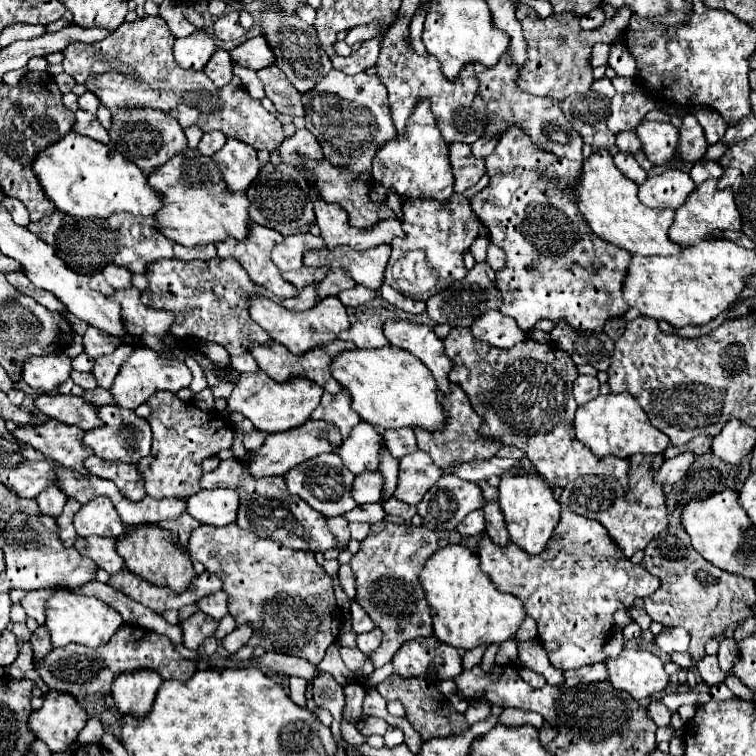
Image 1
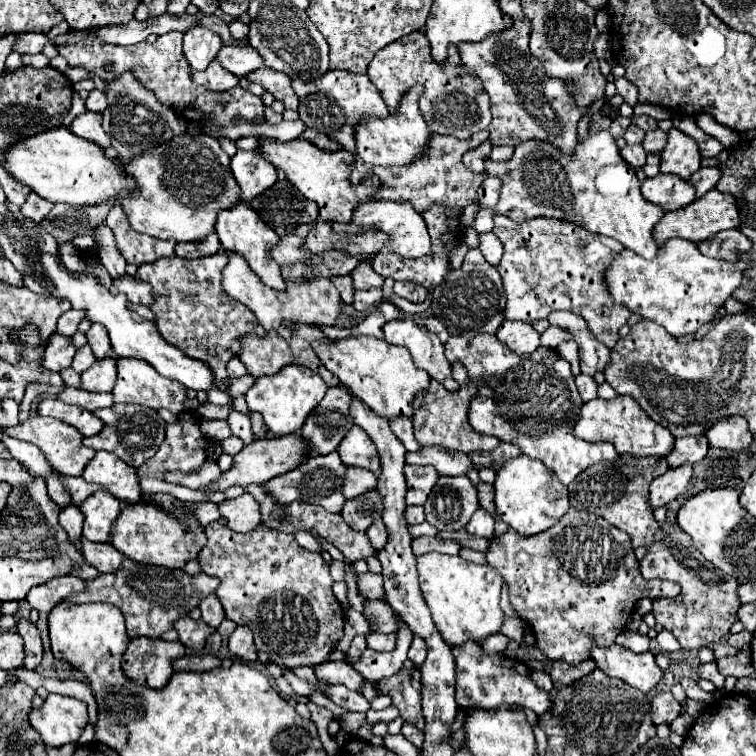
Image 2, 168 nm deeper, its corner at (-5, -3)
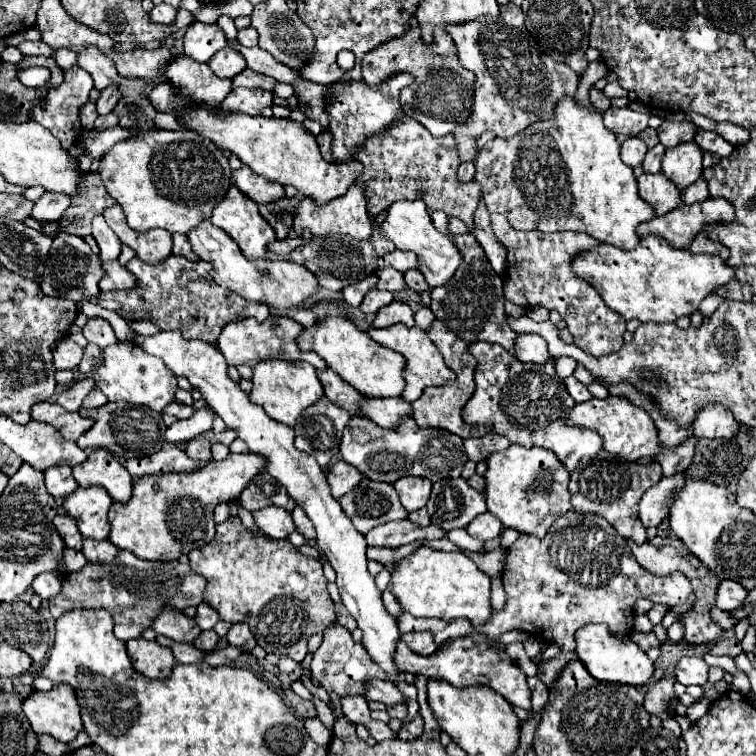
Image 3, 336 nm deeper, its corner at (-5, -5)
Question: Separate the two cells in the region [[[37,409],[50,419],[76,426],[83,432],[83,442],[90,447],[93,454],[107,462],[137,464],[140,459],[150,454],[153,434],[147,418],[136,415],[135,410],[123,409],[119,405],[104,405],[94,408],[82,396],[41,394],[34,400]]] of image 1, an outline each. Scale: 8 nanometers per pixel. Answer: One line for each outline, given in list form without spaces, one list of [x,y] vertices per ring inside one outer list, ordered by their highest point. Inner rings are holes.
[[[41,394],[34,400],[37,409],[50,419],[76,426],[83,432],[91,431],[103,424],[97,408],[88,403],[82,396],[53,394]]]
[[[104,405],[97,408],[103,424],[85,432],[83,442],[93,454],[107,462],[137,464],[140,459],[150,454],[153,434],[147,418],[136,415],[135,410],[123,409],[119,405]]]

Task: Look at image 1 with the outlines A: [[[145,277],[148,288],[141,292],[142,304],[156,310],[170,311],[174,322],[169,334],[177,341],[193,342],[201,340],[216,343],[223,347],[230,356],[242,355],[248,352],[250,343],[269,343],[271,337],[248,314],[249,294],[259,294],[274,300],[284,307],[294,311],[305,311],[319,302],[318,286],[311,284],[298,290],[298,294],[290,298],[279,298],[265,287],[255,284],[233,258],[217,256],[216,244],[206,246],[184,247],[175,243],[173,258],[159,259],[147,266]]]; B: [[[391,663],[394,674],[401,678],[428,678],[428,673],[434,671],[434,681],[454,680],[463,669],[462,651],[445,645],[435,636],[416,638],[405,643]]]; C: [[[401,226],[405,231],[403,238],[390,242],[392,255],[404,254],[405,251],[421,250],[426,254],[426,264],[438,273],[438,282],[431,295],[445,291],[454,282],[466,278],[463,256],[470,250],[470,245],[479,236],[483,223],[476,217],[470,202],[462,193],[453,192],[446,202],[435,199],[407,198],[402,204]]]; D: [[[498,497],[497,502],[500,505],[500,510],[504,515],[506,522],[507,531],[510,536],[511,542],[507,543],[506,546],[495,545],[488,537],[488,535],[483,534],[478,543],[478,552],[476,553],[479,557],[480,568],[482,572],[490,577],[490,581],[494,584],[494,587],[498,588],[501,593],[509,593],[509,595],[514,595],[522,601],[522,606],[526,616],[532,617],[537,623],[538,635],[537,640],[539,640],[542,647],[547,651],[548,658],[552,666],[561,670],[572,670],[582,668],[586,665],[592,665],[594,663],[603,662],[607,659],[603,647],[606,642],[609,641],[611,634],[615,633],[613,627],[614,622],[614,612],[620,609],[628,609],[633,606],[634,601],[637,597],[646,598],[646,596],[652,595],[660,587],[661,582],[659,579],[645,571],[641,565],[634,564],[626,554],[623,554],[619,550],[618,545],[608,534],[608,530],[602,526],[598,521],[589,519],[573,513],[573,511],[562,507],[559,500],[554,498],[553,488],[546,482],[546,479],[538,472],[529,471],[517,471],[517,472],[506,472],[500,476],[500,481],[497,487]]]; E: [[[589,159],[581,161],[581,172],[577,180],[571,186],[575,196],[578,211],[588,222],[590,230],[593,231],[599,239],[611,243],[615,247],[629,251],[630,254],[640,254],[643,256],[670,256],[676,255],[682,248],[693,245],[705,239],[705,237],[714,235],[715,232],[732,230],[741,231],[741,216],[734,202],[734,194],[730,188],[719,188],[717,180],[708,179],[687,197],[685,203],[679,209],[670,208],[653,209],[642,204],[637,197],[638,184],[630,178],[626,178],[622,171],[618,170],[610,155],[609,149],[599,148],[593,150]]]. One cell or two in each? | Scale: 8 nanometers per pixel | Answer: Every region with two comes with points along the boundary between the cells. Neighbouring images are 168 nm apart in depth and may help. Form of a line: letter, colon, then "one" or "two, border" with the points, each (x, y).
A: two, border (217, 256), (207, 260), (181, 260), (177, 257), (173, 258)
B: one
C: one
D: two, border (562, 507), (558, 523), (542, 550), (532, 554), (511, 542)
E: two, border (675, 210), (672, 222), (667, 229), (667, 236), (673, 242), (683, 247)

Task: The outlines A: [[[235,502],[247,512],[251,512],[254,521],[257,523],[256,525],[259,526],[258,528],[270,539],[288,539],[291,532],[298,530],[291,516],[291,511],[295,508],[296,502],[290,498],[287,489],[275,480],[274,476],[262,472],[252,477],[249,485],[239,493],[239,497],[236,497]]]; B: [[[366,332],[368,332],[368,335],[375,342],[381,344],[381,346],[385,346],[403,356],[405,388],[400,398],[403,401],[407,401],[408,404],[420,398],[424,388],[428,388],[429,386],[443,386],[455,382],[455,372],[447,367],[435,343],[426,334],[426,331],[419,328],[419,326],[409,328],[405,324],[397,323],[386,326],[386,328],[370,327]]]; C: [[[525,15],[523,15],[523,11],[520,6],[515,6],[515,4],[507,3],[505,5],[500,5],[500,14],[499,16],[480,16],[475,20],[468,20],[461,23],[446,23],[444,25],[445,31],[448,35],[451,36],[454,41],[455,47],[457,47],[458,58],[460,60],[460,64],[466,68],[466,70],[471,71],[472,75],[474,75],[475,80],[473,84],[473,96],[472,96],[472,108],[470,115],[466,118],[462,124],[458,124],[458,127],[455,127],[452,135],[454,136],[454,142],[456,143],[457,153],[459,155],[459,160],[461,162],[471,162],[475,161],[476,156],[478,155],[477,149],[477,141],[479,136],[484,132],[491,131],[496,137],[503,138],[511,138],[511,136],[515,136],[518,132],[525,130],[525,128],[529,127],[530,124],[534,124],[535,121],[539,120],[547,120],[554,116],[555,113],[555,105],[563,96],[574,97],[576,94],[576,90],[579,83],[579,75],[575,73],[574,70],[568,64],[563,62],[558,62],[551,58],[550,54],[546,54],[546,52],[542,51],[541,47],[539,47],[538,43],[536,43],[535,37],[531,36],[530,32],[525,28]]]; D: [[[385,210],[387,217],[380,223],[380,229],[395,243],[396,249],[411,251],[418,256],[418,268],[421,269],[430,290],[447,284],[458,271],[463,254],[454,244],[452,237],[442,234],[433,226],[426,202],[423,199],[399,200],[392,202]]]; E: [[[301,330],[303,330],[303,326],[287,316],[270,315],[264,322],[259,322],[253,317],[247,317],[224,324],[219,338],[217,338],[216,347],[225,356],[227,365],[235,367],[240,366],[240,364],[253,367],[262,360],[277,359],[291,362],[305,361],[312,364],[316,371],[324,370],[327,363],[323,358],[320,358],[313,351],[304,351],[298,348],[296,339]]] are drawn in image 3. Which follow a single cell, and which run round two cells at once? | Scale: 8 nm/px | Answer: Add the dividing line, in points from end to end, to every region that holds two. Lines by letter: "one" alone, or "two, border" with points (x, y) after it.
A: two, border (290, 513), (282, 506), (268, 505), (252, 514)
B: one
C: one
D: one
E: one

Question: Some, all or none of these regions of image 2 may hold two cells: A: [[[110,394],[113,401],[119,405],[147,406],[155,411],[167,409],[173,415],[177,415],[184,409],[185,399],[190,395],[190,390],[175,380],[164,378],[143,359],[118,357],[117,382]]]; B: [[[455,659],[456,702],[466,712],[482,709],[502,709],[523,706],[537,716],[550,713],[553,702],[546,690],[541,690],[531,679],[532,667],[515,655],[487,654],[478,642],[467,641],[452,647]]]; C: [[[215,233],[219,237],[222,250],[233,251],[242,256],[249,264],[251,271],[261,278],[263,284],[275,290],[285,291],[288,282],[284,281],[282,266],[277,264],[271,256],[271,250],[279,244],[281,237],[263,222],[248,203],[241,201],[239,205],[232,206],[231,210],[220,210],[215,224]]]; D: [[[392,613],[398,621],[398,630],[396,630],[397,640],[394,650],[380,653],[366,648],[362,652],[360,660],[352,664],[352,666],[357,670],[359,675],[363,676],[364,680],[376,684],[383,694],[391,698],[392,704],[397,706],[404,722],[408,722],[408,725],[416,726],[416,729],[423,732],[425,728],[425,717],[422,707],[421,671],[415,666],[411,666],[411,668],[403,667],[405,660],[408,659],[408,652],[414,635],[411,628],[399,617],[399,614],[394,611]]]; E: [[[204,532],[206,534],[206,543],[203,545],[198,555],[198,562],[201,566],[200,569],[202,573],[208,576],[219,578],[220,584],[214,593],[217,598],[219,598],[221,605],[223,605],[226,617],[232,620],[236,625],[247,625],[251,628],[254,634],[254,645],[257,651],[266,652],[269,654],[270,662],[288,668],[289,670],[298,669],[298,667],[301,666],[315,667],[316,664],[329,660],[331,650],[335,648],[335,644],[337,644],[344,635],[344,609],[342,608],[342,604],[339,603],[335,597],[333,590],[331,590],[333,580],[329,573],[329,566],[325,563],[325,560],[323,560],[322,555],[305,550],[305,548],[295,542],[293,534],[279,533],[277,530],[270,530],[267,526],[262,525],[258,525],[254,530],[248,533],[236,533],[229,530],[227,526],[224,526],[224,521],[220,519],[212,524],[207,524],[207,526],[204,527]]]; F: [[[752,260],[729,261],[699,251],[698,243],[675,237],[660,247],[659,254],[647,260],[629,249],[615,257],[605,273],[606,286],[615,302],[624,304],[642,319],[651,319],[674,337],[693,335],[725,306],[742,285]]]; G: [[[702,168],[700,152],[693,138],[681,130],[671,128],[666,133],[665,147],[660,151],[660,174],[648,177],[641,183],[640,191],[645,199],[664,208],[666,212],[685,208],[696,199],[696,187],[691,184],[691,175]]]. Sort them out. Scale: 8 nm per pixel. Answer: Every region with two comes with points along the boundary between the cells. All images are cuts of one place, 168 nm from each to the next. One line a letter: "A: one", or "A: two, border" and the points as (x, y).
A: one
B: one
C: one
D: two, border (402, 667), (395, 673), (383, 677), (375, 683)
E: one
F: one
G: two, border (660, 173), (673, 173), (689, 180)

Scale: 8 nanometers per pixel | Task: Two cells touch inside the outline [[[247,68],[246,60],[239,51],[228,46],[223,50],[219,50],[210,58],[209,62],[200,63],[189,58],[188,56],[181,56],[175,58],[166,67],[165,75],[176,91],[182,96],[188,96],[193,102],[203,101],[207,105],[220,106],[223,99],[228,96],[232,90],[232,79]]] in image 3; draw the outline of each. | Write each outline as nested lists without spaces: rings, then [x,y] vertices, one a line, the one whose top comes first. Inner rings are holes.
[[[229,45],[216,52],[206,63],[214,74],[225,79],[233,79],[247,68],[244,56]]]
[[[188,56],[171,61],[165,75],[179,94],[212,107],[220,106],[232,90],[232,79],[219,78],[207,63],[196,62]]]

